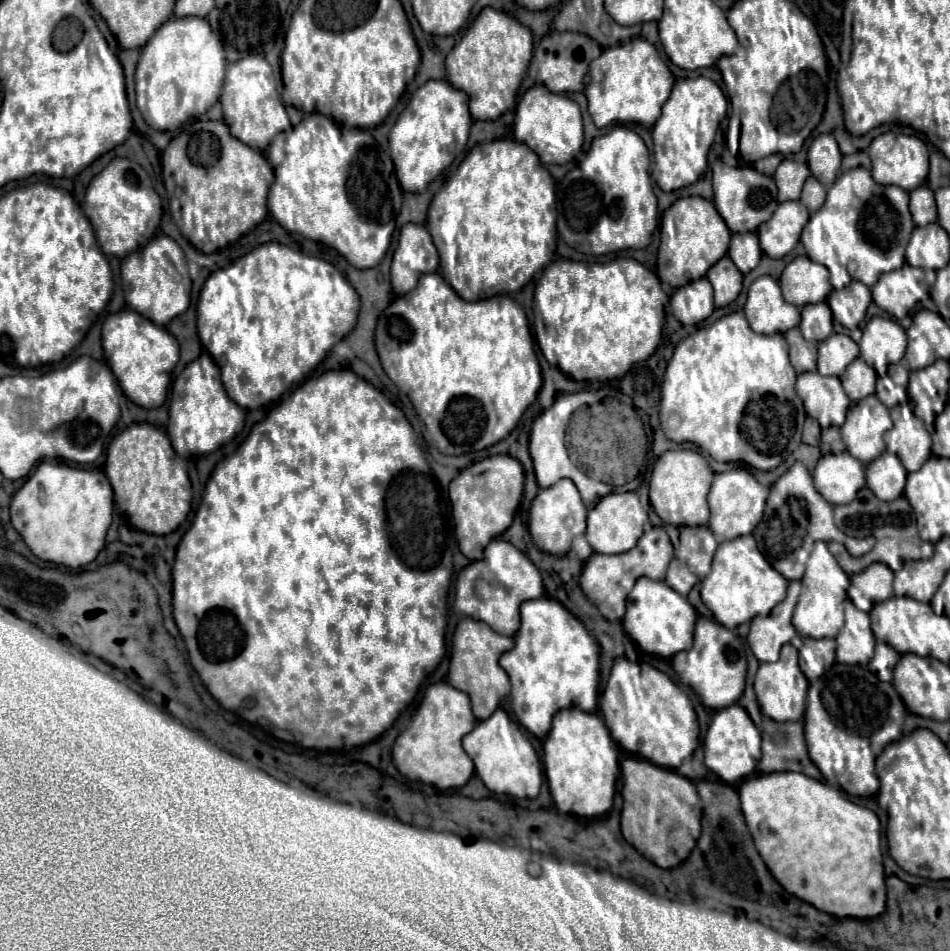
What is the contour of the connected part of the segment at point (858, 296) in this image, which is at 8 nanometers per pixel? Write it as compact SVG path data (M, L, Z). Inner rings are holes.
M852 280L846 288L830 292L828 306L832 308L836 322L854 330L864 320L870 300L870 288L858 280Z

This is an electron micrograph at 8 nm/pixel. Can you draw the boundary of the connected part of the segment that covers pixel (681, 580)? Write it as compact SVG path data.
M672 558L664 582L670 584L670 588L674 588L678 594L686 596L690 592L690 588L698 582L698 578L686 568L686 564L682 564L678 558Z

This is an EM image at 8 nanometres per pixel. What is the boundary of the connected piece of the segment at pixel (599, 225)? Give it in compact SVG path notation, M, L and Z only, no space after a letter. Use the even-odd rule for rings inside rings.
M624 126L614 128L610 134L596 138L582 158L582 162L570 170L556 186L556 204L558 204L558 232L568 242L568 246L576 248L582 254L600 256L626 248L646 248L652 240L652 232L659 221L656 196L652 192L650 182L650 154L644 140Z

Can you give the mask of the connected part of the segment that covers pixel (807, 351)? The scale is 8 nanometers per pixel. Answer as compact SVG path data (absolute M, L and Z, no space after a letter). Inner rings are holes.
M800 328L788 330L784 334L784 338L790 344L790 362L792 362L794 370L798 374L816 370L816 344L810 344L808 340L804 340L800 334Z

